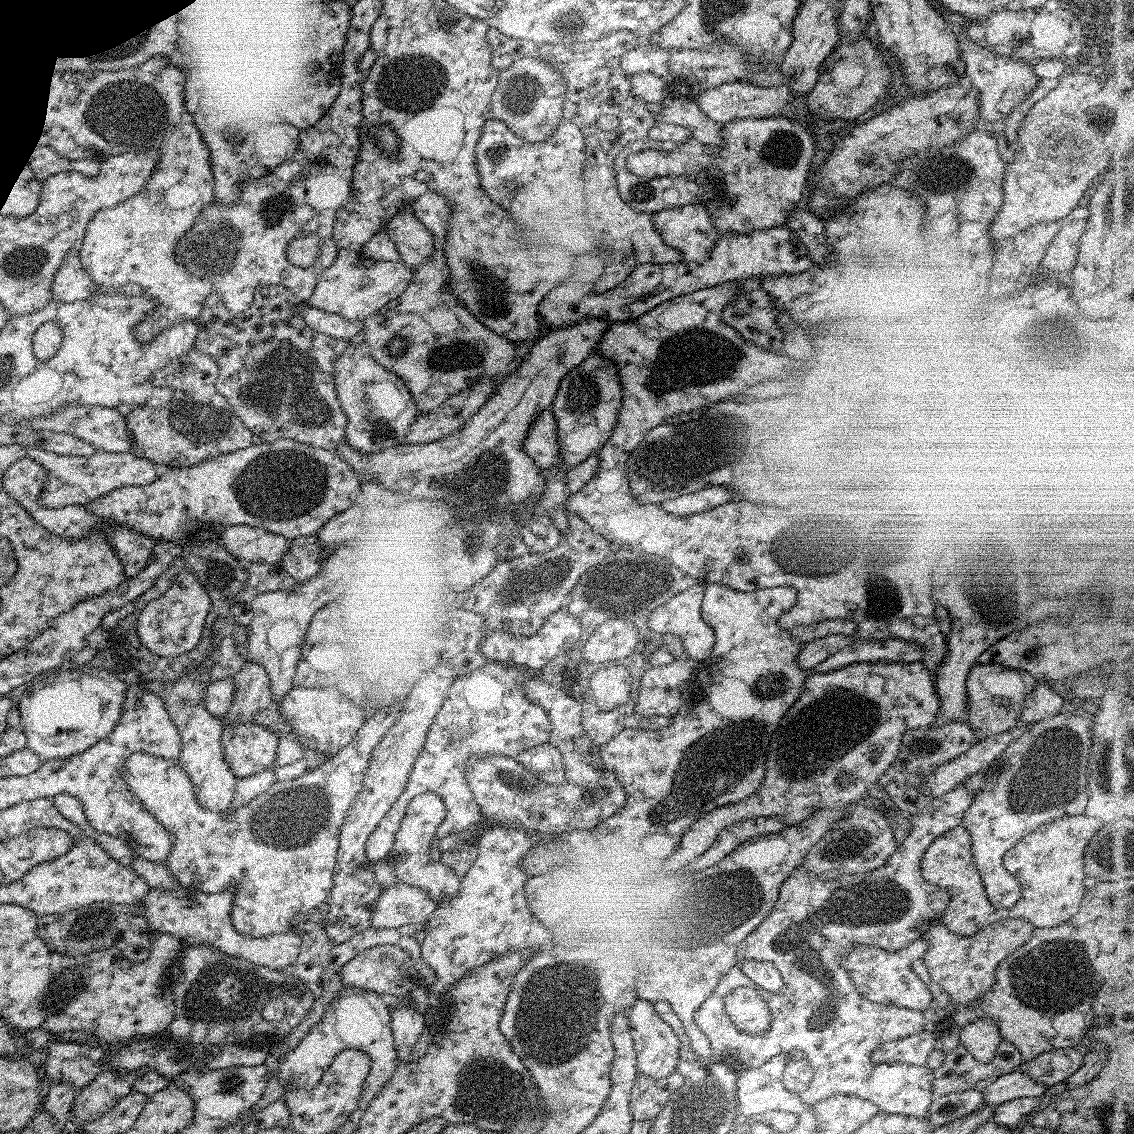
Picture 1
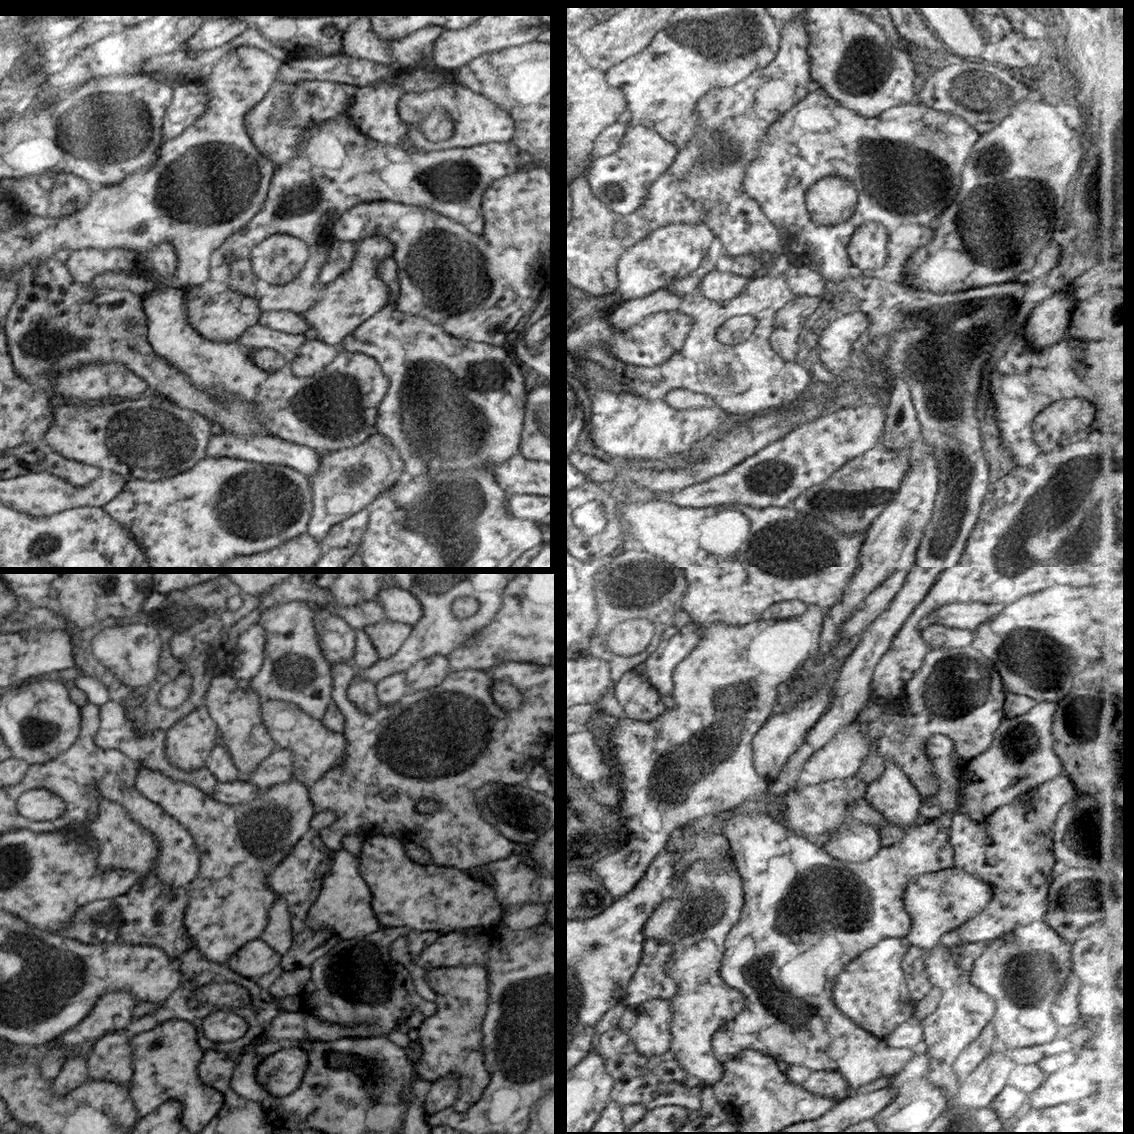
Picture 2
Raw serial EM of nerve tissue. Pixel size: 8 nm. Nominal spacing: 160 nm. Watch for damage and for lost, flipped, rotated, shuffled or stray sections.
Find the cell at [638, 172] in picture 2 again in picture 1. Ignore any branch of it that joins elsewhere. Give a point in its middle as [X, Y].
[643, 195]

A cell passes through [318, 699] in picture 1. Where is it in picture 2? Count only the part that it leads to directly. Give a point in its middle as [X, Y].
[313, 749]

